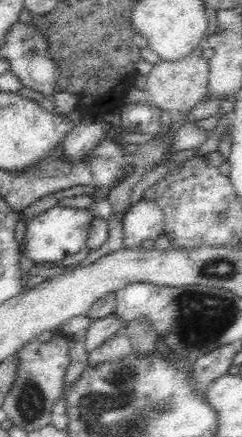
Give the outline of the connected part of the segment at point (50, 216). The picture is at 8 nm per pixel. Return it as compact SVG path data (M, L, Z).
M55 206L35 216L27 223L25 256L33 260L35 265L45 263L47 265L81 252L88 246L88 237L93 220L86 209L61 208L61 206Z

